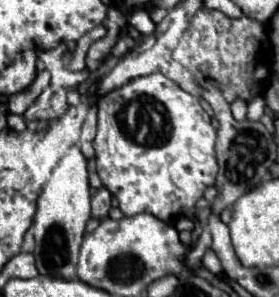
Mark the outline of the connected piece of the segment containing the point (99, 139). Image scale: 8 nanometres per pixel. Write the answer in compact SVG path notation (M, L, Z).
M148 74L142 78L134 78L130 80L126 86L110 92L104 100L98 102L98 130L96 130L96 168L98 168L98 176L102 180L102 184L112 192L112 196L118 200L118 208L126 214L126 216L136 216L136 214L152 214L162 222L170 222L180 218L186 210L194 208L196 200L202 198L204 190L208 186L214 184L216 180L216 172L218 172L218 164L216 164L216 154L214 154L214 142L216 142L216 128L210 122L210 116L204 112L204 108L200 106L200 100L188 92L184 92L176 82L172 82L170 78L166 78L164 74Z

